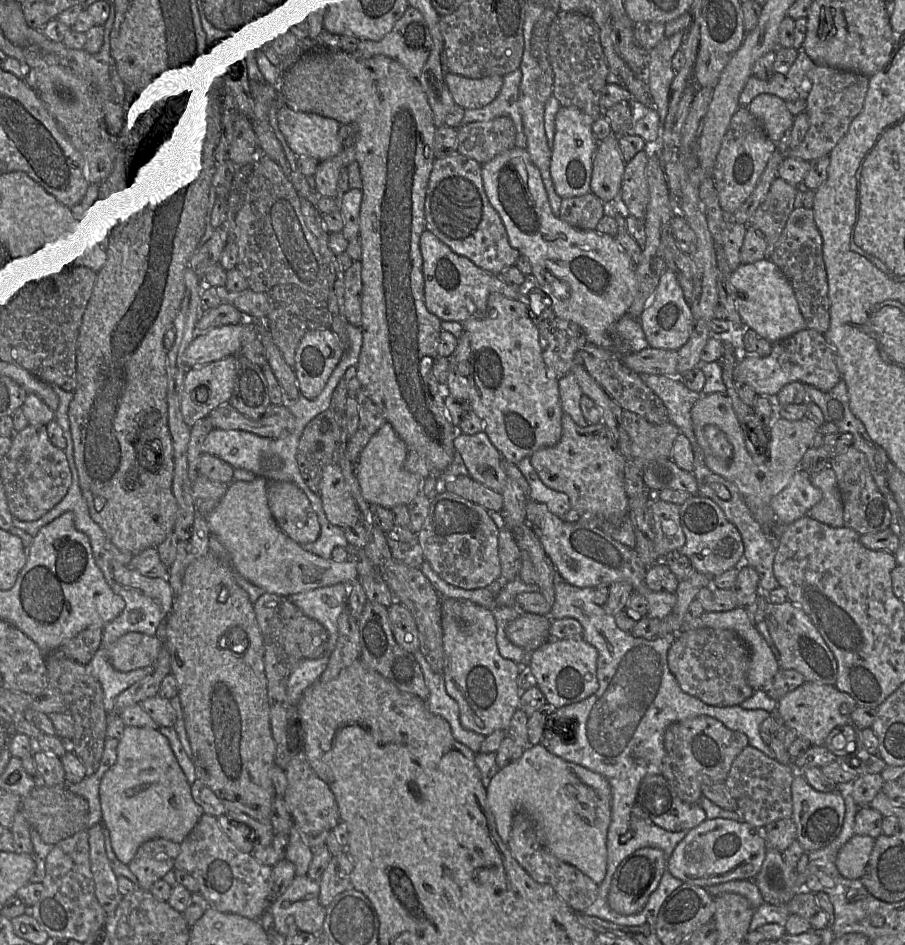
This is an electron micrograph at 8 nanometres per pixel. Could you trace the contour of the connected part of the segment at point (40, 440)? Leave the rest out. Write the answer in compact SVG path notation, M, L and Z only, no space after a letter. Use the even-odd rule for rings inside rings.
M29 424L28 426L26 426L23 430L19 432L14 431L14 435L12 437L12 442L11 442L11 447L9 451L3 456L1 483L3 484L3 487L6 493L9 510L15 518L21 521L25 521L25 522L31 522L31 521L36 521L40 519L43 515L45 515L48 511L53 509L59 502L63 500L63 498L65 497L65 495L67 494L69 490L71 481L72 481L72 475L71 475L71 471L70 471L70 467L69 467L69 463L67 460L65 450L55 447L50 442L48 435L47 435L47 431L46 431L46 426Z

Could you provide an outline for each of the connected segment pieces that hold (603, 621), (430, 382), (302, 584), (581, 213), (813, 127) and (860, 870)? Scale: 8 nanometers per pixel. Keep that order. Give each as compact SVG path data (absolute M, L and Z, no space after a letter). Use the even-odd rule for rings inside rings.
M558 578L554 590L554 603L549 616L551 620L570 617L581 623L583 638L598 650L599 688L579 702L557 708L549 722L551 730L545 730L540 744L566 761L601 774L609 782L612 812L607 832L607 876L613 878L620 863L634 851L644 847L662 850L667 863L687 831L665 830L640 815L632 819L631 824L624 820L625 788L636 788L638 791L644 777L661 774L662 761L666 755L664 734L667 727L673 722L707 715L731 730L744 733L750 746L775 759L775 753L762 740L759 731L761 723L771 715L763 709L748 710L740 705L709 705L684 692L670 671L667 660L669 648L678 633L651 640L635 637L631 632L620 629L614 616L603 605L594 601L595 588L577 587ZM560 728L564 728L566 736L558 731Z
M342 49L325 50L322 52L307 52L302 55L295 63L287 68L279 82L278 94L281 102L295 111L314 113L323 117L332 118L340 124L357 124L359 133L354 143L355 161L359 165L363 193L360 215L359 215L359 241L361 245L361 279L362 279L362 298L361 298L361 325L362 346L356 365L357 378L362 390L378 408L382 416L386 419L401 440L406 444L408 450L414 450L422 455L426 461L429 474L440 476L453 462L456 450L454 438L459 433L456 426L451 422L445 406L446 383L449 374L449 359L438 354L439 336L442 331L441 322L437 316L431 314L425 305L424 296L424 276L423 258L420 251L420 237L426 230L425 220L425 197L429 177L435 161L434 157L434 136L437 127L434 124L433 112L428 104L427 97L418 82L409 71L399 62L384 55L363 57L359 53L349 52Z
M264 477L248 482L232 481L224 497L206 516L210 533L228 554L229 566L265 592L286 597L358 580L357 567L351 559L335 561L306 551L279 528L267 504L267 483Z
M593 193L562 199L559 218L582 230L595 230L604 216L604 202Z
M816 64L808 73L807 77L812 82L812 88L806 98L807 107L805 114L809 118L809 129L802 143L788 153L788 156L812 161L829 156L838 142L847 134L850 124L862 111L868 91L868 77L851 71L839 70L828 66Z
M854 834L838 851L835 865L839 873L850 880L861 879L873 851L875 838Z

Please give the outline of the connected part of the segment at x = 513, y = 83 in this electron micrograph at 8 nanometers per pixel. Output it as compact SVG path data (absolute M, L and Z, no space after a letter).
M520 68L503 76L502 86L497 96L481 108L465 109L461 124L476 121L489 121L500 116L509 117L515 127L514 146L526 148L526 136L518 107L519 85L522 78Z

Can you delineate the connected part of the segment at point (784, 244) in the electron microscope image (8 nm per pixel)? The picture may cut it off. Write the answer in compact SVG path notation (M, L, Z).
M800 207L791 212L770 260L791 283L807 328L825 334L831 320L828 280L823 258L823 239L812 209Z

